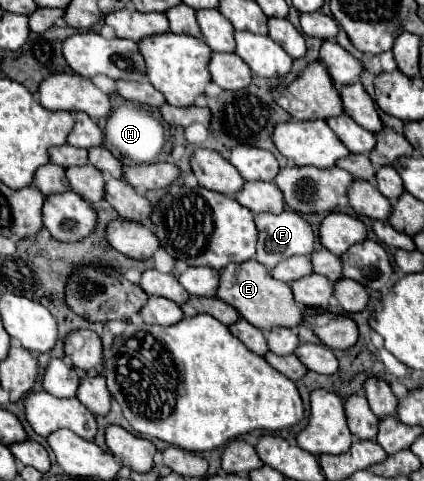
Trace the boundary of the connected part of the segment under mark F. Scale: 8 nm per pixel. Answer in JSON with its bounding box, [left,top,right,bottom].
[256,211,316,267]

